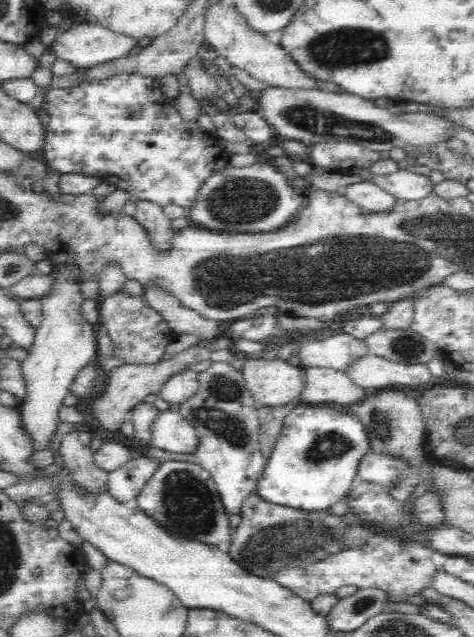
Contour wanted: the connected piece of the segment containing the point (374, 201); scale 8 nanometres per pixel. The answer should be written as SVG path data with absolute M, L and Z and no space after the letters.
M361 179L348 185L344 196L365 211L373 213L391 209L396 199L378 185Z

